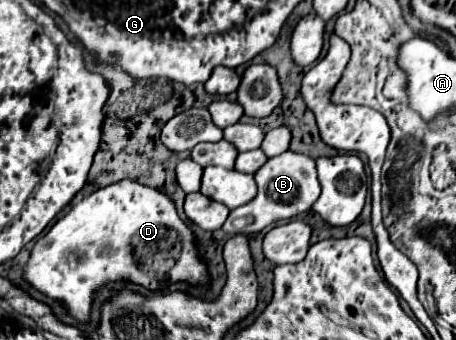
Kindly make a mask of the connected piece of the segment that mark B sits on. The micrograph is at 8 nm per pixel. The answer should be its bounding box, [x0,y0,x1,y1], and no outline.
[222,151,321,235]

